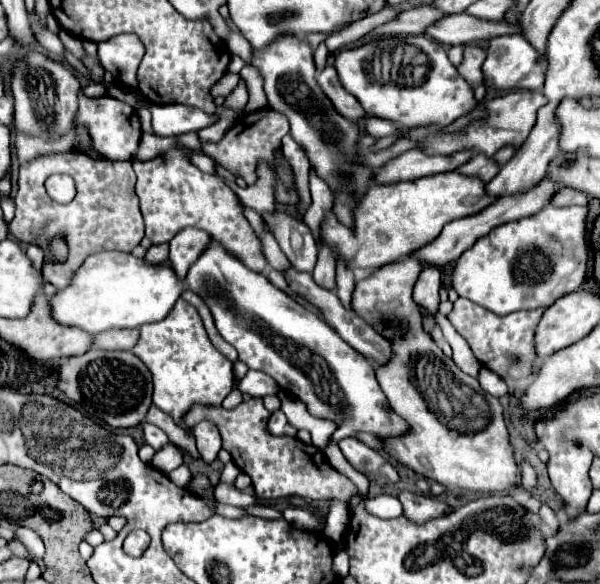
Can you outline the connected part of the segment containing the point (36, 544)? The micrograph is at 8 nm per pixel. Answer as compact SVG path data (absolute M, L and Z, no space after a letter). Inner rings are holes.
M20 527L16 531L16 541L26 545L28 553L30 553L30 561L40 561L44 557L44 543L36 531L32 531L28 527Z

